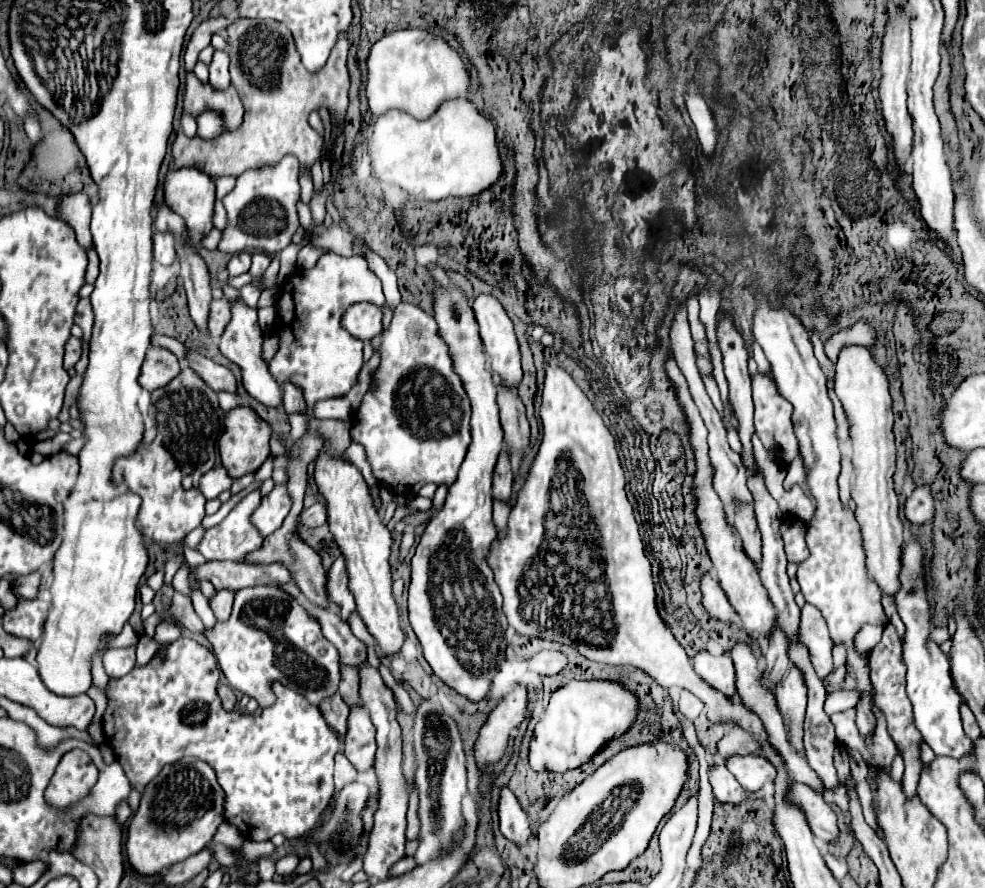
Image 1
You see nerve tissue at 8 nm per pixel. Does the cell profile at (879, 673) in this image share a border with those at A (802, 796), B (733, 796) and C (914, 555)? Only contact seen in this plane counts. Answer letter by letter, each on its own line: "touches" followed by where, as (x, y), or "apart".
A: apart
B: apart
C: touches (907, 694)

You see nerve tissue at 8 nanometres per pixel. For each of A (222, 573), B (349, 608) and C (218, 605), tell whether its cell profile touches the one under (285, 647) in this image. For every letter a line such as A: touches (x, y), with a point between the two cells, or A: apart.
A: touches (254, 586)
B: apart
C: touches (231, 611)

